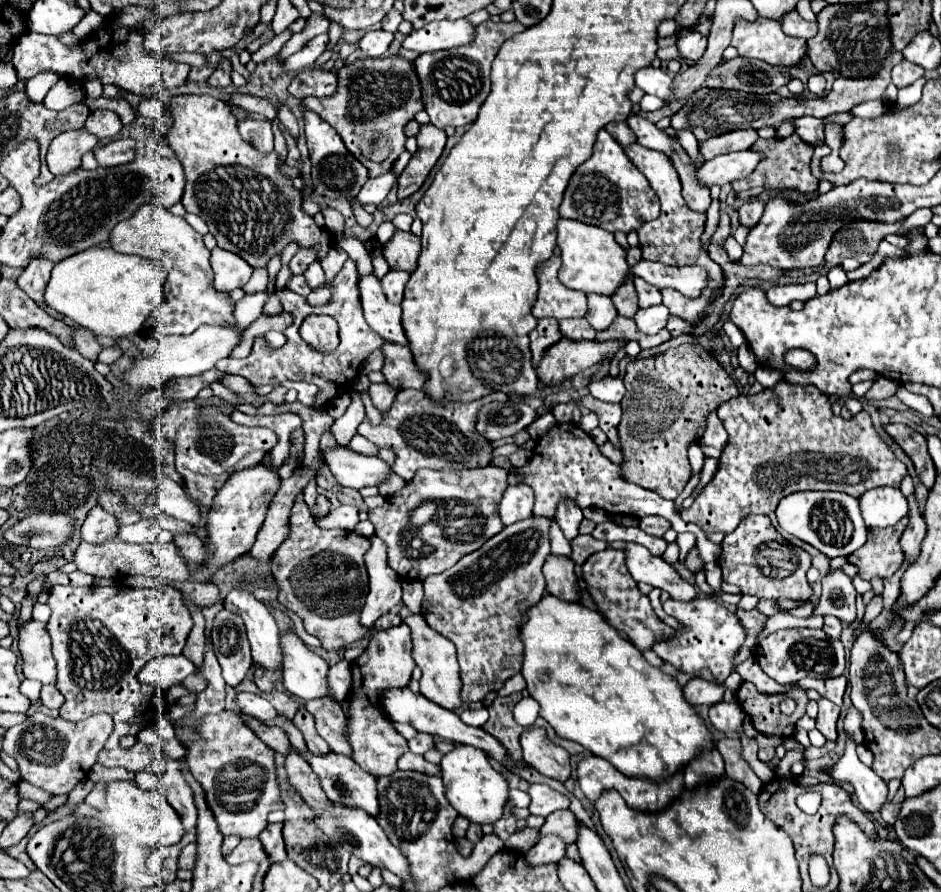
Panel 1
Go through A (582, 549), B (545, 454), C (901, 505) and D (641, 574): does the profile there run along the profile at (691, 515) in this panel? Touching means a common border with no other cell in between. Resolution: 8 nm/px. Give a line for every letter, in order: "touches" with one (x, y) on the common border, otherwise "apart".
A: apart
B: touches (693, 523)
C: touches (878, 486)
D: apart

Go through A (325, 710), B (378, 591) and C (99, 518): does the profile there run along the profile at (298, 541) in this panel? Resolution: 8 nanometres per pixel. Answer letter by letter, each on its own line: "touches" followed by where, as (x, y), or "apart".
A: apart
B: touches (368, 586)
C: apart

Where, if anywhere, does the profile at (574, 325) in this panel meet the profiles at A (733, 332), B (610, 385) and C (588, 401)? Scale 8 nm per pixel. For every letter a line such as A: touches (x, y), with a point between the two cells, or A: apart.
A: apart
B: apart
C: apart

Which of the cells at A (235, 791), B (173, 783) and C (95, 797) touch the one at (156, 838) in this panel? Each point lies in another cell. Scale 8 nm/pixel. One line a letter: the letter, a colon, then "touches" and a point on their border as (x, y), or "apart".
A: apart
B: touches (173, 808)
C: touches (105, 794)

